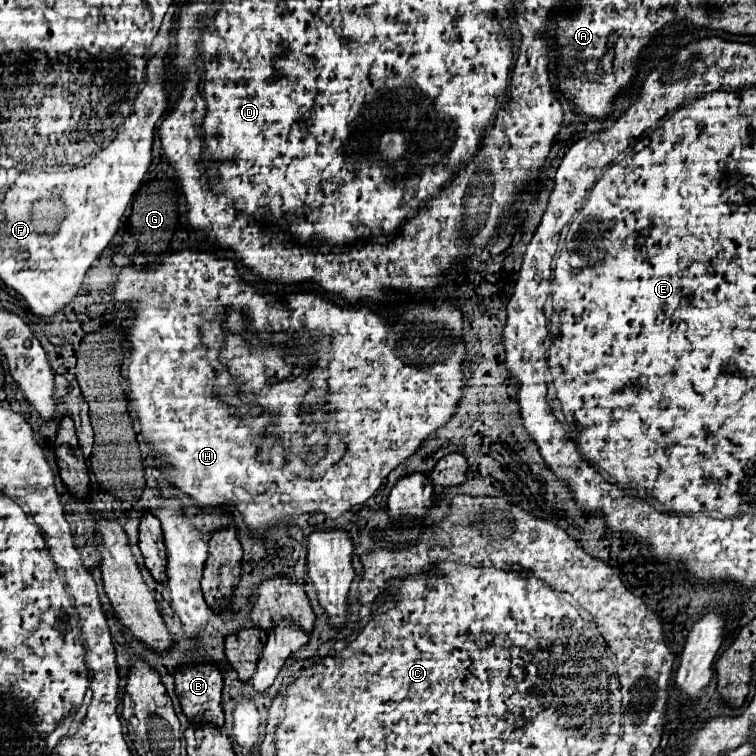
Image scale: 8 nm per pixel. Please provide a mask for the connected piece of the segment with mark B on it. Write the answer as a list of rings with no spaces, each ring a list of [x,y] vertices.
[[[187,665],[179,669],[175,673],[175,689],[181,709],[189,719],[201,715],[205,723],[223,727],[223,679],[215,665]]]

